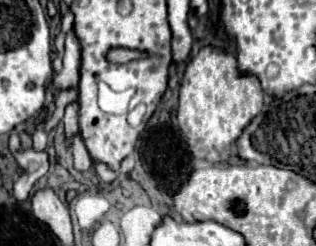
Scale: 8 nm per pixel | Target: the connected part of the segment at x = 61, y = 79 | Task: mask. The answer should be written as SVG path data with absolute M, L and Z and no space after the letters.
M74 30L66 32L66 48L64 48L64 68L54 74L52 86L54 90L76 88L80 78L80 42L74 36Z

